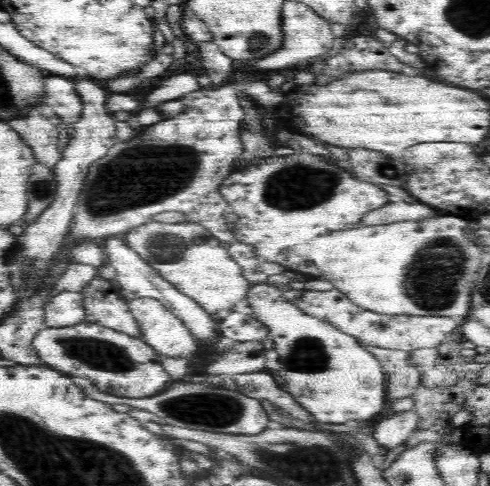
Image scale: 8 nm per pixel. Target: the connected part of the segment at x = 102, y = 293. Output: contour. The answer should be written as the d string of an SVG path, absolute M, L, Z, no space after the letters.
M96 278L82 288L85 320L140 337L141 330L128 303L118 296L116 288L106 279Z

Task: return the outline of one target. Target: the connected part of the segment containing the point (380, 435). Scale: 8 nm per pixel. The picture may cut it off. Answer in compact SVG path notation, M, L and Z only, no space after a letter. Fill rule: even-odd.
M413 410L398 415L378 418L374 421L373 437L382 447L392 450L396 446L405 444L408 437L414 432L420 417Z

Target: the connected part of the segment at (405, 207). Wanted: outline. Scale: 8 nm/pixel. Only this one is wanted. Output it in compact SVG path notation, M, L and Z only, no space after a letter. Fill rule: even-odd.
M391 202L380 208L370 210L362 216L362 222L368 226L380 226L388 222L406 222L408 220L420 220L420 218L436 218L436 214L430 206L422 203Z

